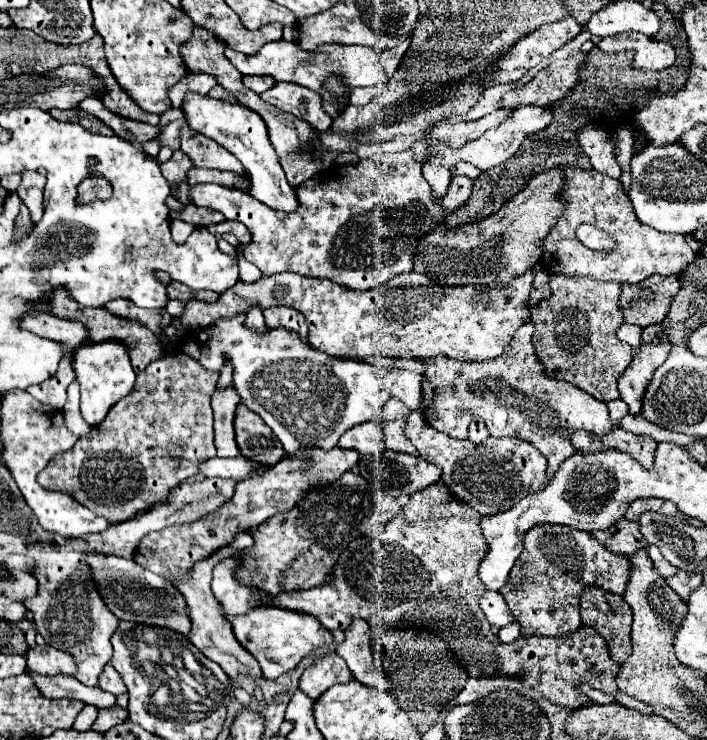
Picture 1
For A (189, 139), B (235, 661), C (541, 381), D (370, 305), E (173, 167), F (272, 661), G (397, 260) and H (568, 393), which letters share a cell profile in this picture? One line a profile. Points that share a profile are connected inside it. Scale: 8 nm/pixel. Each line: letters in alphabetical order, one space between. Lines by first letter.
A
B
C H
D
E
F
G

